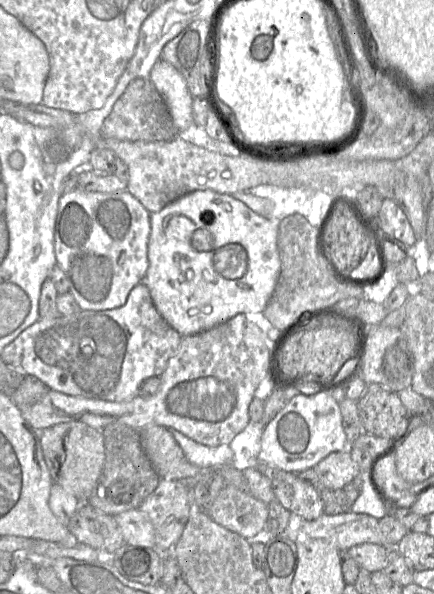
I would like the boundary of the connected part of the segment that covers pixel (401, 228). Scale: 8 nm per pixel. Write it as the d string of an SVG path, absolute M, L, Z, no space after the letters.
M384 199L376 220L378 228L408 247L416 244L414 230L400 205L392 199Z

